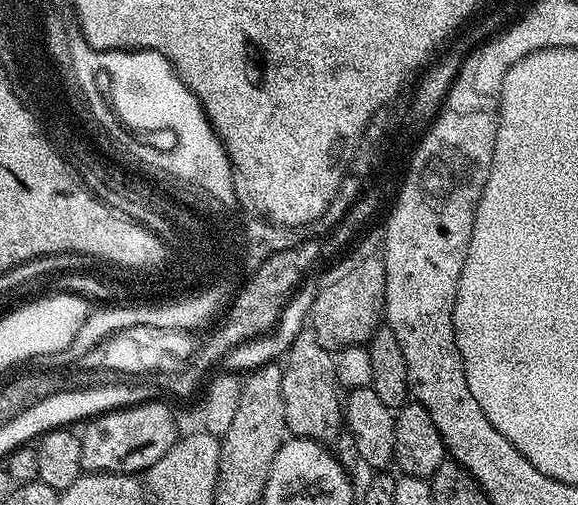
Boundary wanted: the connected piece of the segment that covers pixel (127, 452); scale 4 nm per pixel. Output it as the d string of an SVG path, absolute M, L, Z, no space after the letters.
M156 400L125 406L90 419L81 430L81 464L92 474L135 474L149 468L169 452L177 440L175 414Z

